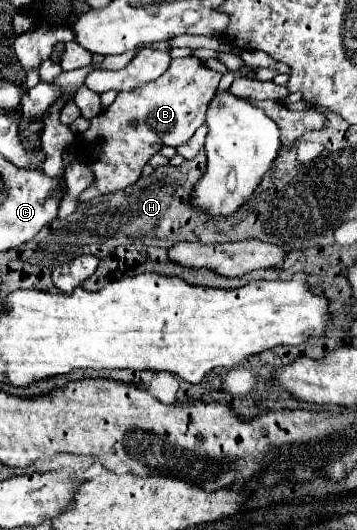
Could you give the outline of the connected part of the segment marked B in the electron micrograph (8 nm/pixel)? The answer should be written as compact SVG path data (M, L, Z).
M197 57L173 59L169 69L155 81L137 87L135 91L119 93L109 109L91 119L91 127L81 133L83 155L93 163L95 183L79 197L79 201L91 201L94 197L121 191L133 185L143 165L165 145L179 147L187 143L197 127L205 123L207 103L217 91L221 73L203 65Z

